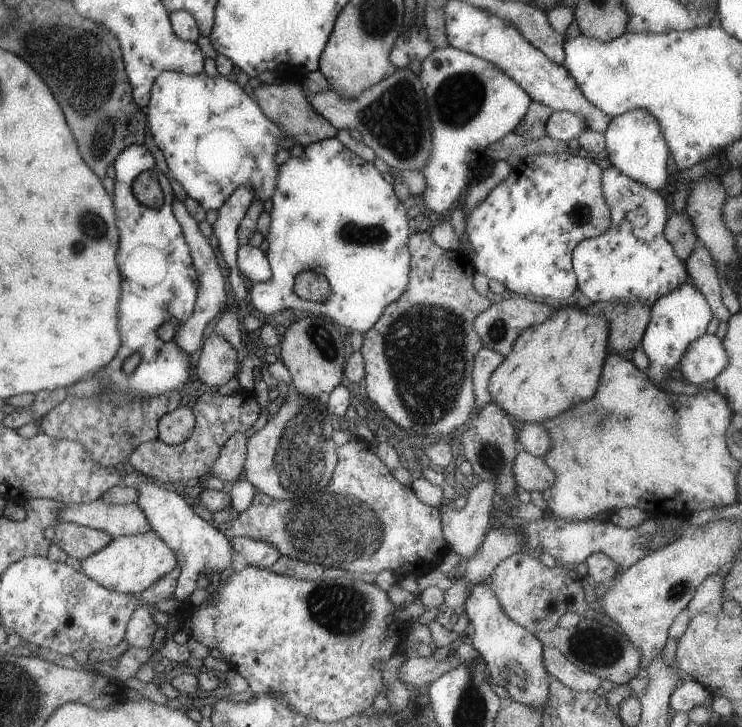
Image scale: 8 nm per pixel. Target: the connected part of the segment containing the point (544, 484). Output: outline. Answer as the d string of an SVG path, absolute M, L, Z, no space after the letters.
M520 450L515 458L513 473L518 488L529 493L534 490L543 492L555 483L555 472L546 461L524 450Z

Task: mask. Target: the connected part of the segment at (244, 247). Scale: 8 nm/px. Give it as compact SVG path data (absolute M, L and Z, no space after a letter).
M248 242L239 245L237 261L242 277L249 285L267 281L273 275L267 254Z

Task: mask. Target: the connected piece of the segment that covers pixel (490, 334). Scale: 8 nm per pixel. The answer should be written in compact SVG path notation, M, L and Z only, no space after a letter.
M507 294L506 298L499 303L490 305L481 312L474 320L474 328L482 339L483 346L491 348L504 356L509 355L514 341L518 335L532 325L542 324L550 315L555 314L555 308L546 303L534 302L532 298L518 294Z

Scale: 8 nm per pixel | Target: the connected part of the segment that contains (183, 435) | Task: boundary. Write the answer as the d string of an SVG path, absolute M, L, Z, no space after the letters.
M184 406L166 413L158 423L159 439L167 445L179 445L185 441L195 427L195 416L192 409Z

